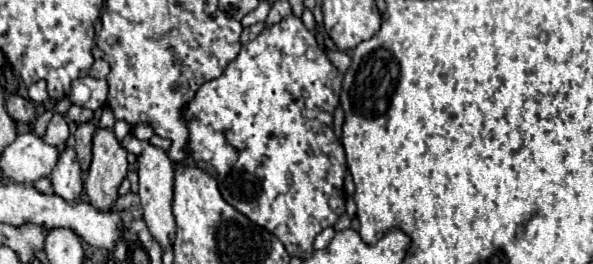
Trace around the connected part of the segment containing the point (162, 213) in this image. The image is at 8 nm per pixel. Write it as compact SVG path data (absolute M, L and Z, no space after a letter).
M128 134L124 138L124 148L138 156L138 178L140 178L138 194L140 194L140 204L142 204L142 210L144 210L144 222L146 222L150 234L154 236L154 240L162 248L170 248L174 244L174 238L176 238L176 222L174 222L174 216L172 216L174 164L162 148L152 146L148 140L138 140L134 134Z

